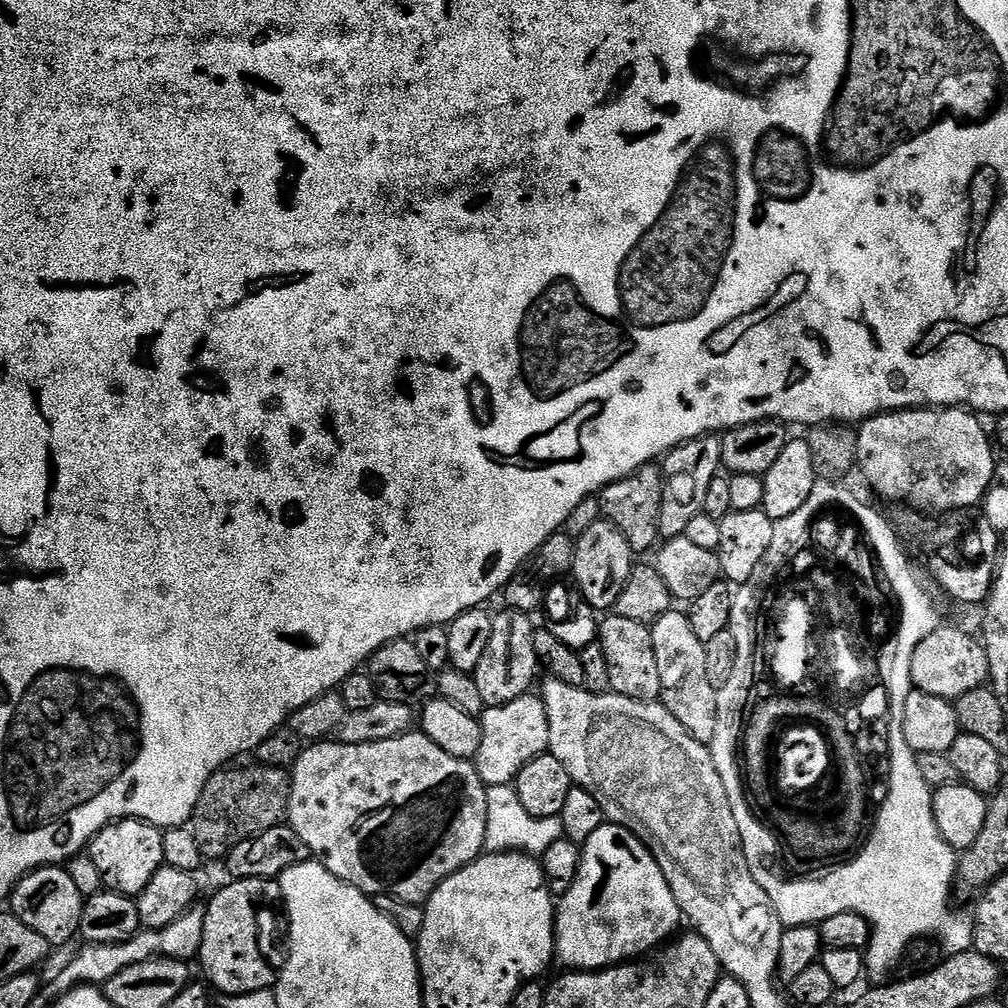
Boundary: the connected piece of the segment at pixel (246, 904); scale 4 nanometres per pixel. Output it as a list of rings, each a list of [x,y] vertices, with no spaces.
[[[250,878],[249,880],[232,880],[228,882],[225,888],[220,888],[213,894],[212,901],[207,901],[206,922],[202,926],[202,946],[200,947],[198,964],[204,967],[205,978],[203,977],[203,979],[213,989],[216,987],[217,993],[225,996],[241,996],[242,994],[267,992],[275,985],[278,972],[275,967],[272,969],[264,961],[264,952],[260,949],[260,924],[256,921],[256,911],[267,900],[279,901],[280,899],[279,879],[259,880],[258,878]]]

